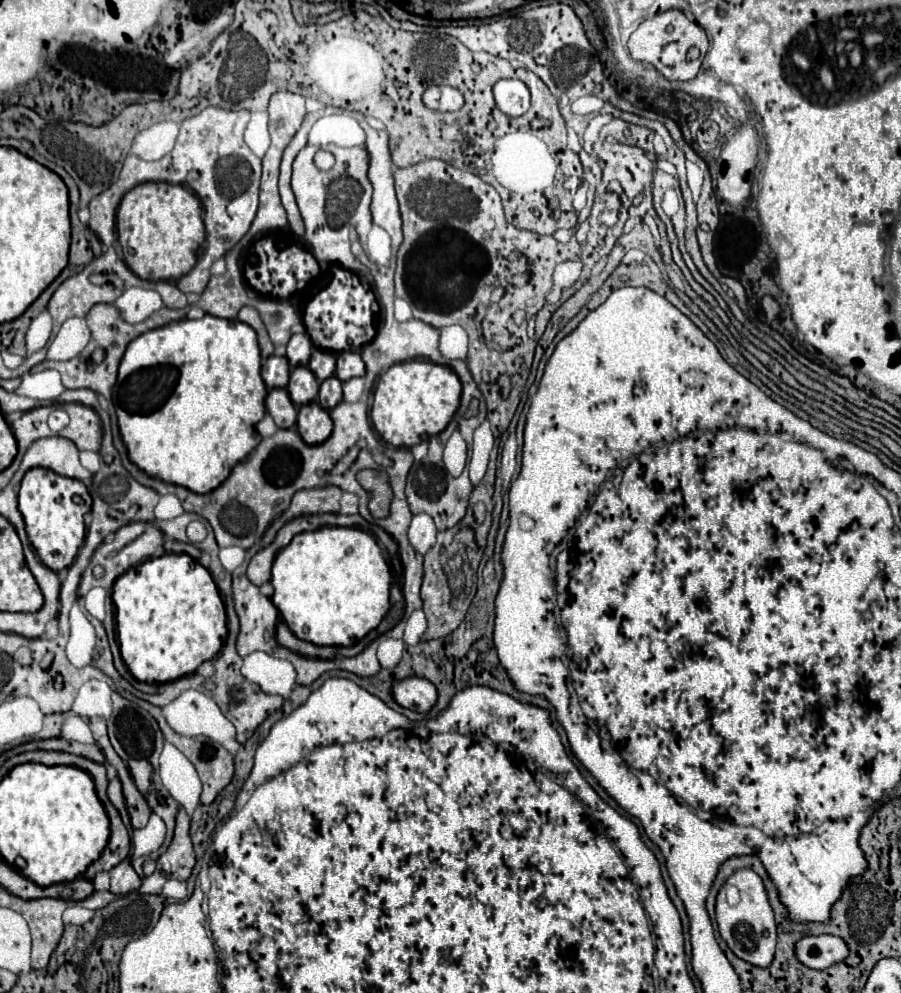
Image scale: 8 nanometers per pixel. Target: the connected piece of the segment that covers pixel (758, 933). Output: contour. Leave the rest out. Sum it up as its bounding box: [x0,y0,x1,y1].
[716,870,776,968]

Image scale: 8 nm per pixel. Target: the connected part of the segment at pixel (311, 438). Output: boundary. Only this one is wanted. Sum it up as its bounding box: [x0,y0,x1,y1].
[296,402,332,444]

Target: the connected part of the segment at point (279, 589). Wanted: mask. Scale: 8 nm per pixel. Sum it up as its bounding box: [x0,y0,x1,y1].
[270,526,390,646]

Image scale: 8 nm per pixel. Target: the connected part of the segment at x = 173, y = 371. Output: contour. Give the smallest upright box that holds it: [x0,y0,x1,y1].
[114,314,268,494]

